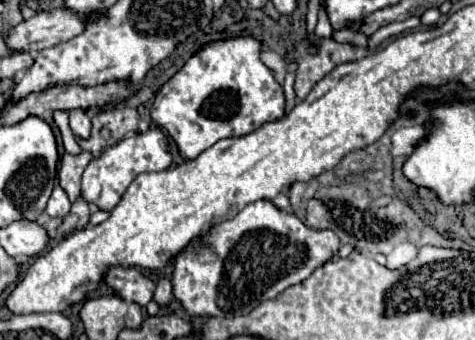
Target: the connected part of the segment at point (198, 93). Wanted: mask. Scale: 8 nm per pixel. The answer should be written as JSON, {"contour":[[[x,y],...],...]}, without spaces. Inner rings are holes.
{"contour":[[[230,37],[218,39],[202,45],[182,69],[178,69],[156,93],[150,107],[150,115],[158,127],[162,127],[178,145],[184,159],[196,159],[202,151],[212,147],[224,137],[240,137],[252,129],[264,125],[264,121],[274,121],[284,115],[284,91],[274,79],[272,71],[260,59],[262,43],[254,37]]]}

